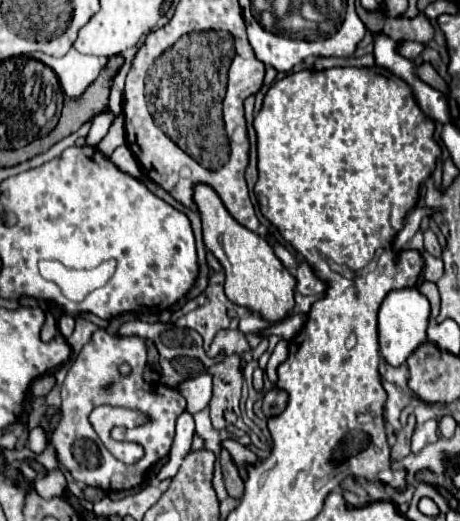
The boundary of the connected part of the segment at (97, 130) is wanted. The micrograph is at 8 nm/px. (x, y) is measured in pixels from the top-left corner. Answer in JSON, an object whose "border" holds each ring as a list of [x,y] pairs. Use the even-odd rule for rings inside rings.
{"border":[[[102,112],[102,116],[96,116],[96,118],[92,120],[90,132],[88,132],[88,136],[86,136],[86,146],[96,148],[96,146],[98,146],[98,142],[106,136],[106,132],[108,132],[108,128],[110,128],[112,120],[114,120],[112,112]]]}

